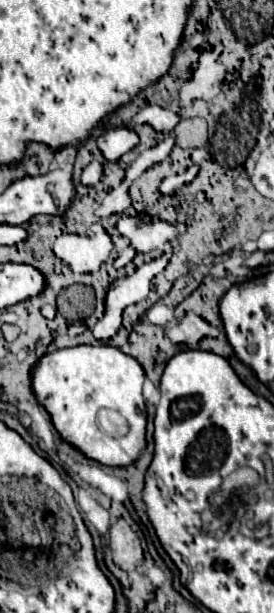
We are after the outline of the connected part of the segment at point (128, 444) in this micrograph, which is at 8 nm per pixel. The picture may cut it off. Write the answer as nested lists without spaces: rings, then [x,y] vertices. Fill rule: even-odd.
[[[74,346],[74,348],[62,348],[50,354],[44,354],[32,368],[30,374],[32,382],[30,388],[36,396],[36,400],[46,408],[46,412],[52,418],[54,428],[58,430],[60,438],[68,444],[72,444],[76,450],[80,450],[86,458],[100,462],[104,466],[128,466],[134,458],[138,458],[140,450],[146,446],[144,434],[146,434],[146,402],[142,396],[142,384],[144,384],[144,370],[142,366],[128,354],[124,354],[120,348],[114,346]],[[100,408],[118,410],[130,424],[130,432],[120,438],[108,438],[102,434],[96,426],[96,414]]]

